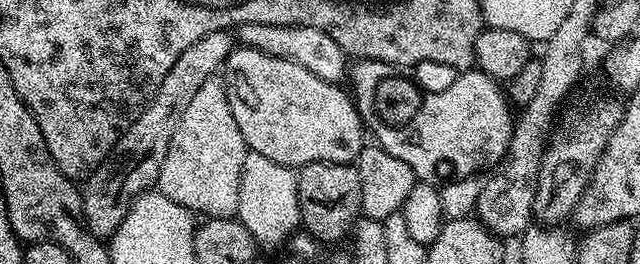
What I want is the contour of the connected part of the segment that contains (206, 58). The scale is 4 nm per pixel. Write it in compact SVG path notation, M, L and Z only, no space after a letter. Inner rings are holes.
M227 30L205 34L205 38L197 38L193 46L181 50L181 58L173 62L169 74L165 74L161 86L157 86L142 112L124 130L110 154L86 177L81 188L83 213L89 230L93 230L96 238L104 242L110 241L121 222L125 222L125 214L129 214L137 197L158 185L159 171L165 162L169 142L173 142L173 130L177 130L177 122L181 122L185 109L197 95L197 90L201 90L205 78L216 75L222 69L232 50L233 36Z

